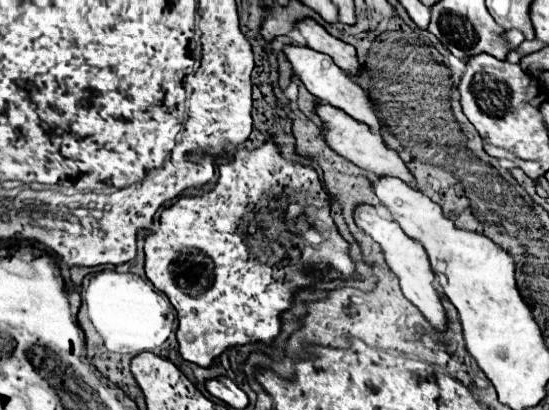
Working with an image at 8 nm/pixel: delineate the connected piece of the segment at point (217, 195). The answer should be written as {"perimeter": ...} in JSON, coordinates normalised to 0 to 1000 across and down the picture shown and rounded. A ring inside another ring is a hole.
{"perimeter":[[[486,346],[483,356],[475,356],[475,361],[468,361],[468,366],[450,368],[450,366],[434,366],[432,380],[424,385],[424,390],[417,390],[410,395],[412,400],[401,400],[397,405],[399,412],[399,437],[393,444],[393,451],[379,471],[361,471],[346,478],[330,478],[322,493],[315,493],[304,512],[297,512],[297,522],[293,522],[293,541],[290,541],[290,556],[275,571],[275,576],[268,576],[268,585],[264,585],[264,663],[268,663],[268,678],[279,688],[279,698],[286,702],[286,707],[293,707],[293,712],[301,712],[304,722],[308,722],[308,732],[311,732],[311,741],[319,746],[319,756],[322,756],[322,776],[326,776],[326,805],[322,805],[322,829],[326,829],[326,859],[330,859],[330,868],[341,878],[341,883],[352,883],[352,888],[362,888],[362,893],[384,893],[384,878],[392,873],[392,868],[399,868],[406,854],[413,854],[417,844],[428,844],[428,839],[450,839],[450,834],[464,834],[464,829],[472,829],[472,834],[483,834],[483,839],[490,839],[505,815],[508,815],[508,805],[512,805],[512,778],[510,771],[514,761],[530,751],[530,739],[536,717],[546,702],[556,700],[574,700],[570,690],[563,690],[563,680],[548,673],[548,654],[585,654],[592,646],[597,649],[597,659],[585,671],[585,678],[594,683],[623,683],[623,685],[638,685],[638,683],[658,683],[659,676],[650,666],[645,644],[639,644],[639,629],[634,620],[636,595],[628,588],[623,576],[617,571],[614,554],[605,534],[599,527],[599,512],[592,512],[592,507],[599,507],[599,488],[596,488],[596,473],[588,468],[588,454],[585,454],[585,444],[581,444],[581,429],[577,429],[577,420],[570,415],[570,410],[563,410],[563,405],[548,405],[548,400],[537,400],[537,395],[519,395],[515,385],[512,385],[512,376],[508,376],[508,366],[494,351],[494,346]],[[523,459],[530,459],[530,468],[537,468],[541,459],[552,468],[552,473],[566,473],[566,483],[577,473],[585,473],[585,488],[592,488],[592,507],[585,502],[561,502],[566,515],[565,539],[559,537],[559,546],[552,546],[552,541],[545,541],[545,532],[548,527],[556,527],[556,498],[548,498],[548,488],[534,488],[534,478],[519,478],[519,463]],[[497,468],[508,468],[508,478],[519,478],[523,488],[526,488],[526,498],[519,498],[519,493],[505,493],[505,498],[497,498],[497,512],[501,507],[519,507],[519,537],[515,541],[501,541],[497,551],[483,551],[479,556],[479,571],[472,576],[472,580],[486,580],[486,585],[497,585],[497,590],[508,590],[512,600],[541,600],[541,595],[552,595],[552,600],[545,600],[541,610],[545,610],[545,620],[537,624],[537,629],[526,629],[523,620],[508,634],[508,639],[501,639],[501,644],[490,644],[483,629],[486,624],[494,624],[497,615],[501,615],[501,595],[494,590],[475,590],[464,593],[454,585],[454,576],[464,576],[472,566],[475,566],[475,551],[472,546],[464,546],[461,537],[454,541],[454,546],[443,546],[439,551],[439,541],[446,541],[446,537],[454,537],[454,527],[461,527],[461,522],[468,522],[468,517],[479,517],[479,512],[486,512],[490,507],[490,493],[494,493],[494,473]]]}

